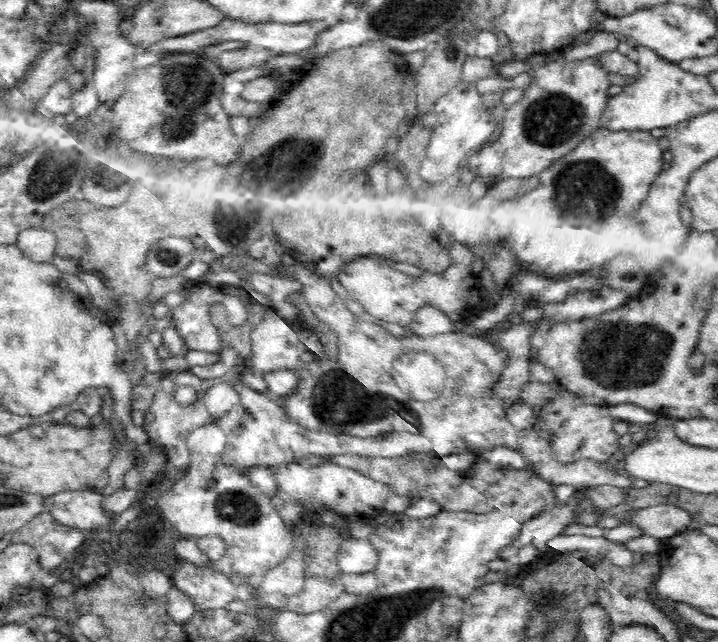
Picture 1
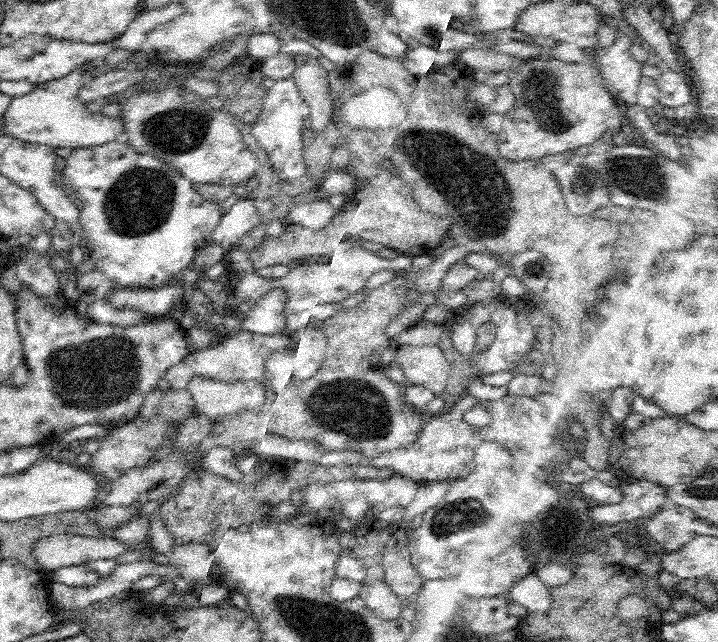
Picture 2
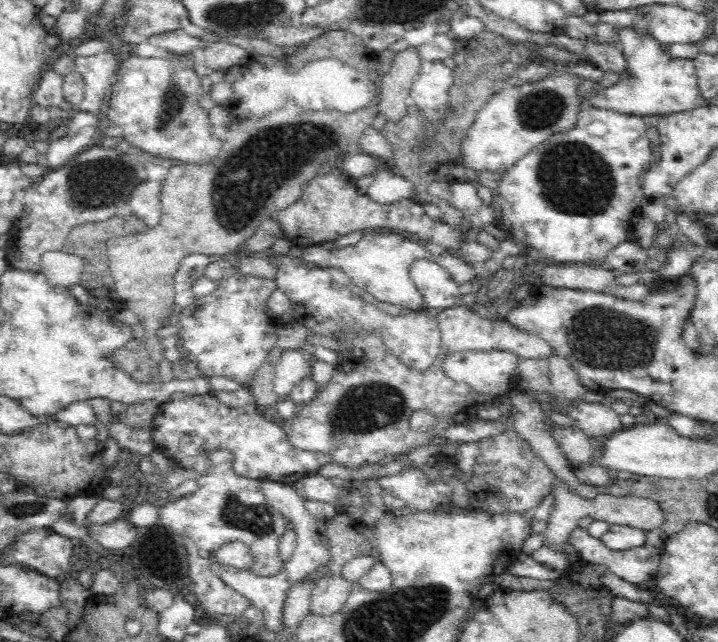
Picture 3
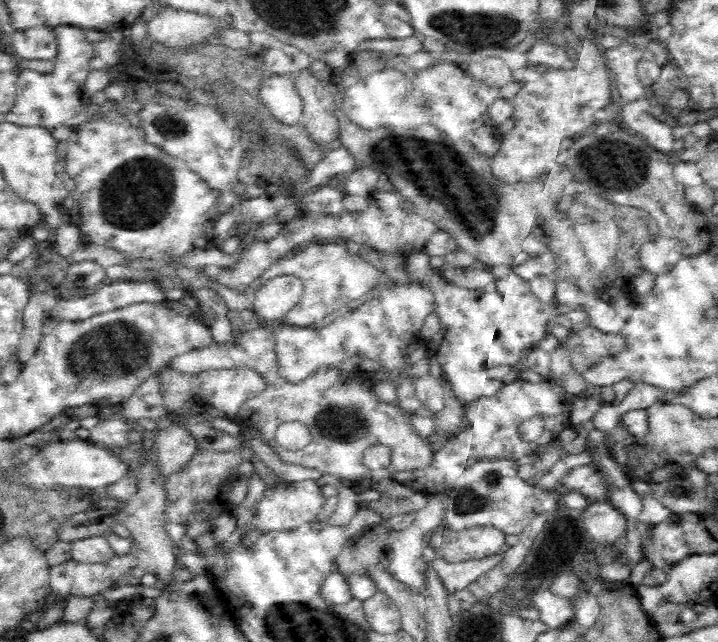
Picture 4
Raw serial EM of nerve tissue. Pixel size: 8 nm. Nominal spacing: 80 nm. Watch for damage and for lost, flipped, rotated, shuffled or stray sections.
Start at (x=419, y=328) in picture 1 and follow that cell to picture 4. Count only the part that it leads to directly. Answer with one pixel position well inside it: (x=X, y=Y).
(x=273, y=298)

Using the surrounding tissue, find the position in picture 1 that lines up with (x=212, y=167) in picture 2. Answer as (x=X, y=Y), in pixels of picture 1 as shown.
(x=515, y=163)

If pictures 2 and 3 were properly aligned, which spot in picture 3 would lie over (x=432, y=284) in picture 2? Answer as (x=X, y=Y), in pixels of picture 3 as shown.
(x=290, y=280)

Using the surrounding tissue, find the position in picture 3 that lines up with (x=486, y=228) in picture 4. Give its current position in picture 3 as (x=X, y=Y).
(x=227, y=213)

